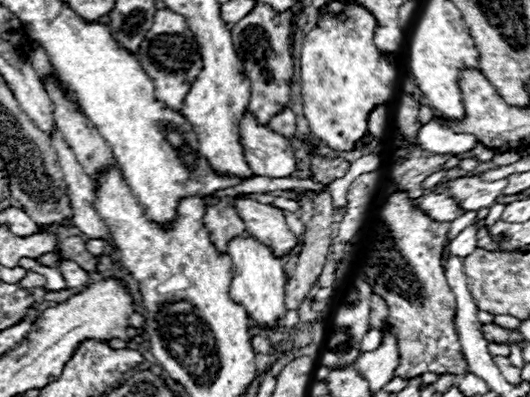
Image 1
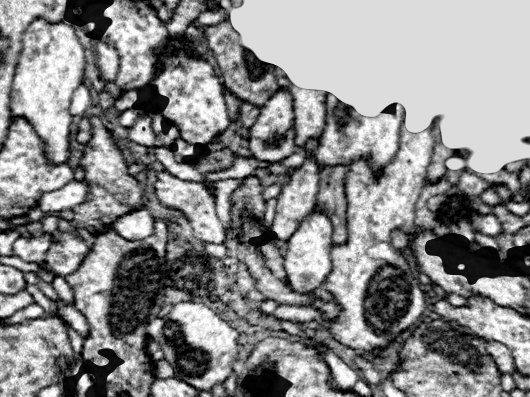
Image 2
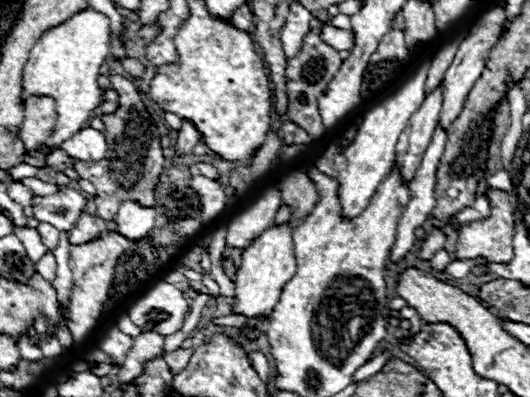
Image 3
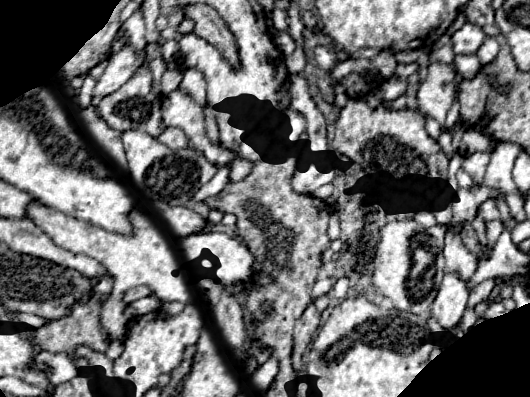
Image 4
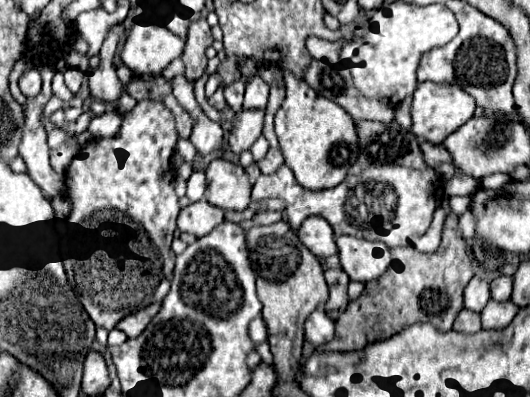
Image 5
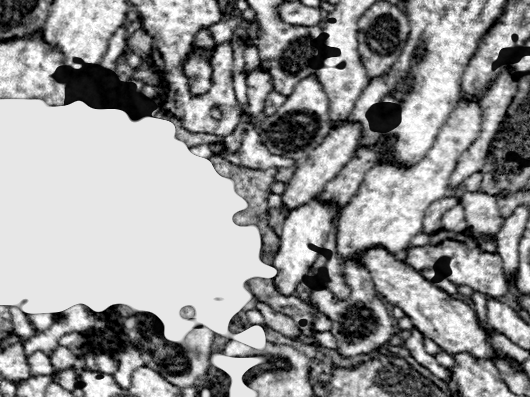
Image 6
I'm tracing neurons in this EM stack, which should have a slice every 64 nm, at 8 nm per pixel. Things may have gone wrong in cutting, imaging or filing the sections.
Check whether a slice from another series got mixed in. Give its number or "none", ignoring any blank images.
5

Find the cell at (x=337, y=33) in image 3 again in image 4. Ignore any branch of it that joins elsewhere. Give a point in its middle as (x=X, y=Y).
(x=118, y=73)

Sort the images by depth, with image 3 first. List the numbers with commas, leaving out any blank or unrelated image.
3, 1, 2, 6, 4

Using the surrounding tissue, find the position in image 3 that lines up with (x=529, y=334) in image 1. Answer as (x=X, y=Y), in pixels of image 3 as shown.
(x=14, y=373)

